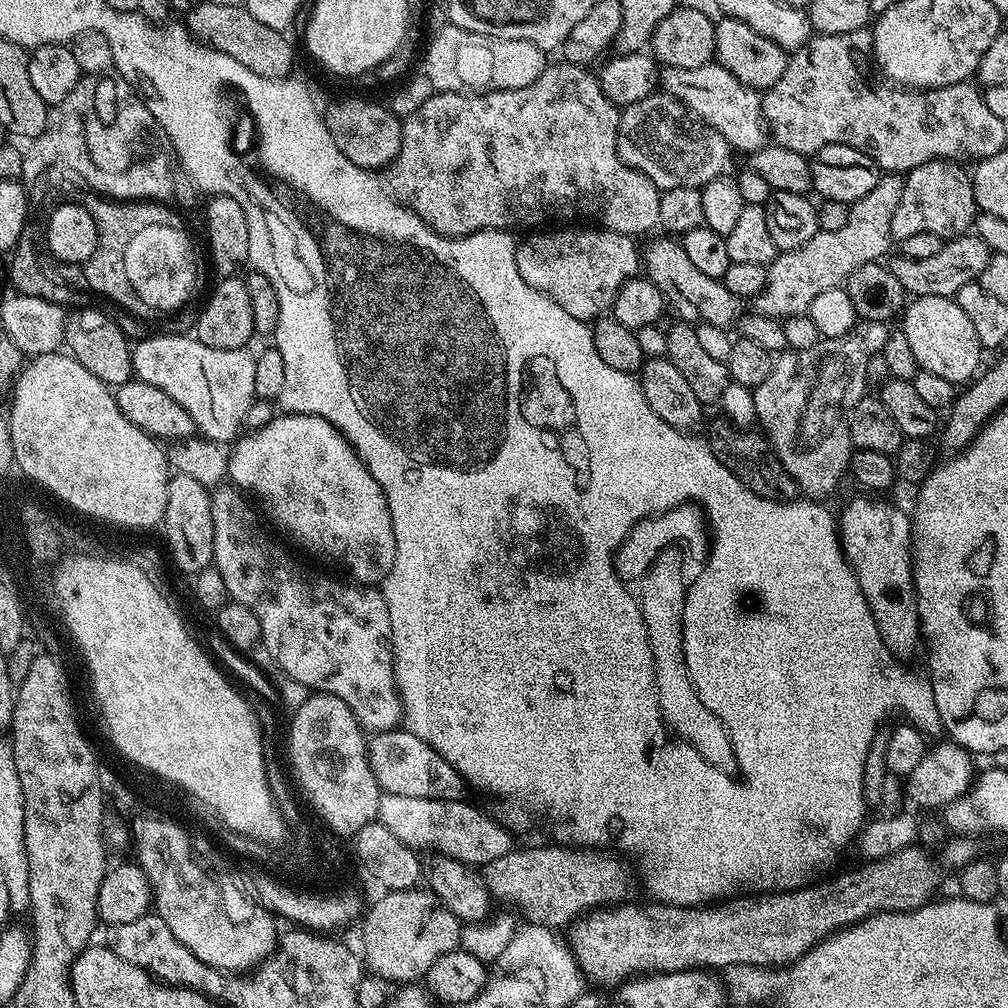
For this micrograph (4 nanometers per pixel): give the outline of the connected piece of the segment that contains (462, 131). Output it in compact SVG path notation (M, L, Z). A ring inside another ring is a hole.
M567 62L549 63L544 73L530 86L522 86L518 90L498 90L497 92L478 92L465 94L463 92L436 92L414 114L403 117L402 146L398 154L392 159L387 169L387 183L393 198L404 208L410 211L422 222L434 229L440 236L469 236L471 232L487 232L489 230L513 230L512 228L528 228L524 230L536 230L547 220L566 220L562 222L591 222L602 229L616 231L618 234L640 238L643 232L648 232L659 225L658 202L661 189L646 178L638 170L626 166L622 158L618 158L618 126L620 125L621 109L606 94L600 85L599 75L589 70L583 64L570 64Z

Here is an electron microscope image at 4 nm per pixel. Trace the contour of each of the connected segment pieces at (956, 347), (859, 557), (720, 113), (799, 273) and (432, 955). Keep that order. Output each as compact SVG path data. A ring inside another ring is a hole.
M915 297L903 309L903 318L902 331L906 334L906 339L910 341L914 358L921 370L938 374L946 378L946 382L957 386L967 385L981 371L982 349L978 342L978 334L974 334L974 326L970 318L966 318L962 306L958 306L953 297Z
M868 494L856 496L841 512L838 512L838 531L840 533L840 549L843 550L848 565L858 578L858 586L862 586L862 594L870 606L870 614L874 614L874 622L878 626L878 634L882 634L882 642L886 642L886 650L899 661L908 662L916 651L921 651L920 615L916 605L916 587L912 577L912 516L902 509L887 504L884 498L873 498Z
M713 62L697 68L664 68L662 88L669 96L685 104L697 121L718 130L718 134L726 138L729 149L736 151L737 148L743 154L751 154L764 147L766 125L760 105L761 93L738 82L738 78L734 78L734 74L730 74L730 70L721 64Z
M881 175L878 186L874 186L866 198L857 200L849 207L846 226L829 232L816 232L806 246L779 253L768 268L766 286L754 298L755 311L773 318L803 317L818 294L841 287L848 275L864 263L874 263L884 258L882 256L887 254L888 247L894 244L890 222L902 198L903 185L903 175Z
M417 886L398 890L397 892L385 891L376 901L367 905L362 917L364 924L364 952L362 960L367 971L374 976L381 976L393 982L416 982L428 973L430 966L442 954L450 954L454 949L460 947L461 923L446 906L427 887Z

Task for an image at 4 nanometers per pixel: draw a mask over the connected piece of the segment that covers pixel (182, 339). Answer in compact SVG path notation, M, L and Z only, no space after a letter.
M192 334L145 336L143 340L135 341L132 349L135 379L158 386L158 390L170 394L170 398L174 398L174 402L178 402L178 406L182 406L182 410L194 418L197 433L213 442L237 439L247 411L256 400L255 361L255 355L248 348L214 350L214 346L202 346L202 342L198 342Z

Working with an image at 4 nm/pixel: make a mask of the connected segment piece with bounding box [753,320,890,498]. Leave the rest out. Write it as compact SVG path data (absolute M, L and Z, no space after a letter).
M860 320L844 336L833 340L821 339L813 348L801 352L785 350L775 357L766 382L753 391L754 410L759 427L764 427L782 467L788 471L787 479L808 498L824 498L840 484L852 463L852 439L850 438L850 414L854 406L866 394L869 387L866 366L870 358L881 355L886 346L889 325L882 321Z

